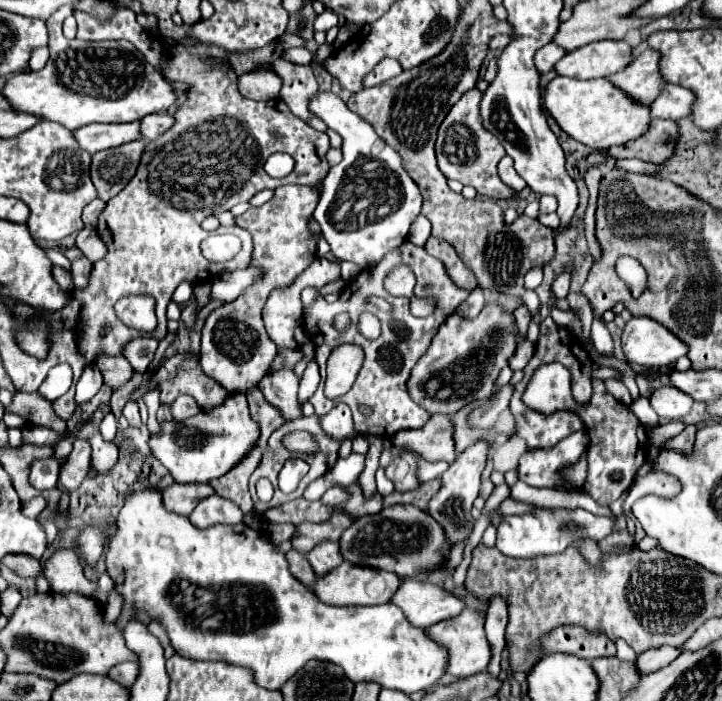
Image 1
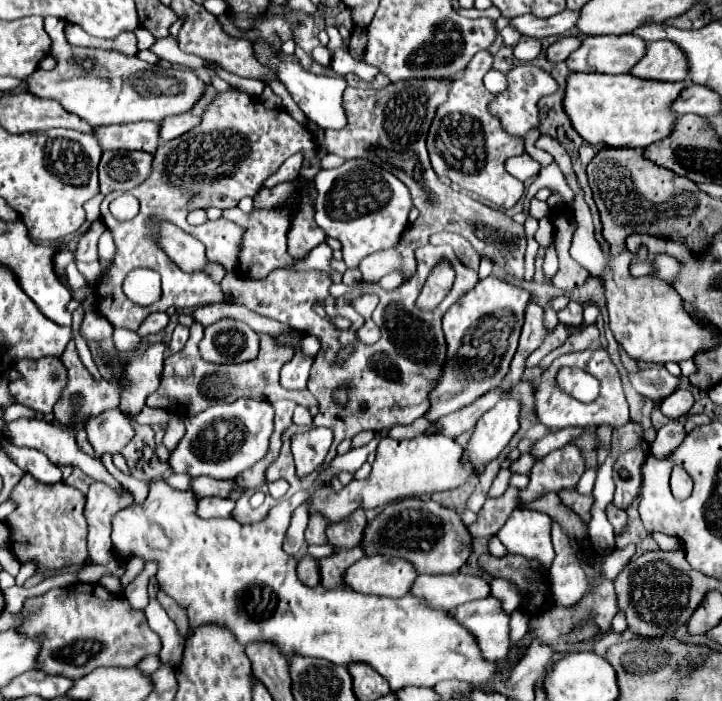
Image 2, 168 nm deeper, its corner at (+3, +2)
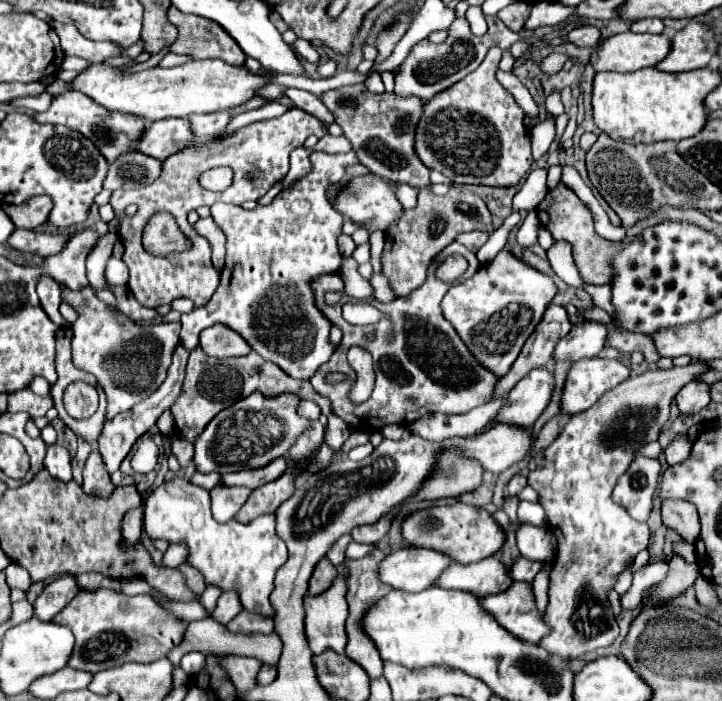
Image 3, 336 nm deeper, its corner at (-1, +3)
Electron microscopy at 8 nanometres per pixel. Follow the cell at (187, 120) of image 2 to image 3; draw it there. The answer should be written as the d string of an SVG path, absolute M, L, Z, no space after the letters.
M212 112L212 114L192 114L190 124L192 132L196 134L198 140L208 140L224 132L226 124L230 122L228 112Z

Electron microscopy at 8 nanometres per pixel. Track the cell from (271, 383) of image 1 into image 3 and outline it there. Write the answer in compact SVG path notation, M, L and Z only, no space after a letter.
M350 150L346 154L316 152L310 160L312 172L290 190L280 192L268 206L256 206L254 210L244 210L242 206L224 202L210 206L214 222L226 234L226 264L220 272L220 286L210 302L202 308L194 308L188 314L182 314L180 342L186 346L186 350L194 350L194 346L198 346L198 334L204 328L212 324L224 324L234 332L240 332L254 352L258 352L264 360L278 364L292 378L310 380L318 366L328 362L328 358L334 354L336 346L328 338L332 322L328 322L328 318L324 318L324 314L320 314L316 308L310 284L312 278L318 278L320 274L340 270L342 256L338 252L336 238L342 234L344 218L328 204L326 188L344 178L346 168L358 164L358 158L356 152Z

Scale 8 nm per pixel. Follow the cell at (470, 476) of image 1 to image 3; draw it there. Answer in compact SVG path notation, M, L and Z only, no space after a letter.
M548 366L532 370L510 392L508 404L498 412L496 422L512 422L518 426L532 426L544 412L554 392L554 372Z

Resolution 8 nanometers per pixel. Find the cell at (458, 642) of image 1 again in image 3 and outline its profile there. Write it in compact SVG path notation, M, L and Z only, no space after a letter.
M514 582L506 592L486 596L482 606L492 612L508 632L524 642L538 644L550 634L544 612L536 608L532 584L528 582Z

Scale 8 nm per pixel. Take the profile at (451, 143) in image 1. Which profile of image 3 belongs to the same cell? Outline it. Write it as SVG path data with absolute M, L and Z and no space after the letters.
M488 50L484 62L466 78L424 102L424 114L416 128L416 156L430 170L442 172L454 184L486 184L486 186L514 186L530 170L534 158L530 150L528 130L524 126L524 112L514 96L496 80L496 70L502 50Z

